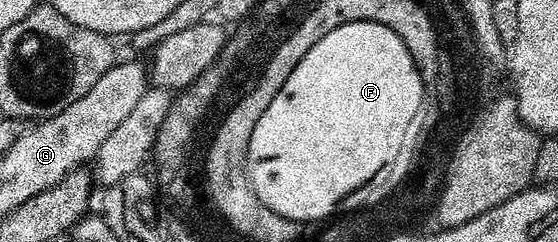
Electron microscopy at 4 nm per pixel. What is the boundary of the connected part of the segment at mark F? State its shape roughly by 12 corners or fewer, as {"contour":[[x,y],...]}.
{"contour":[[381,23],[298,61],[250,137],[274,213],[311,221],[401,144],[420,84]]}

